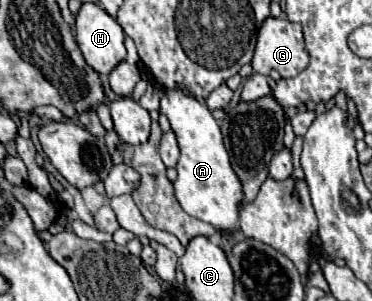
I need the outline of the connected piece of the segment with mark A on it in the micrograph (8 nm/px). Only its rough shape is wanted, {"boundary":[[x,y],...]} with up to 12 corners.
{"boundary":[[165,89],[177,201],[233,233],[243,191],[207,105]]}

